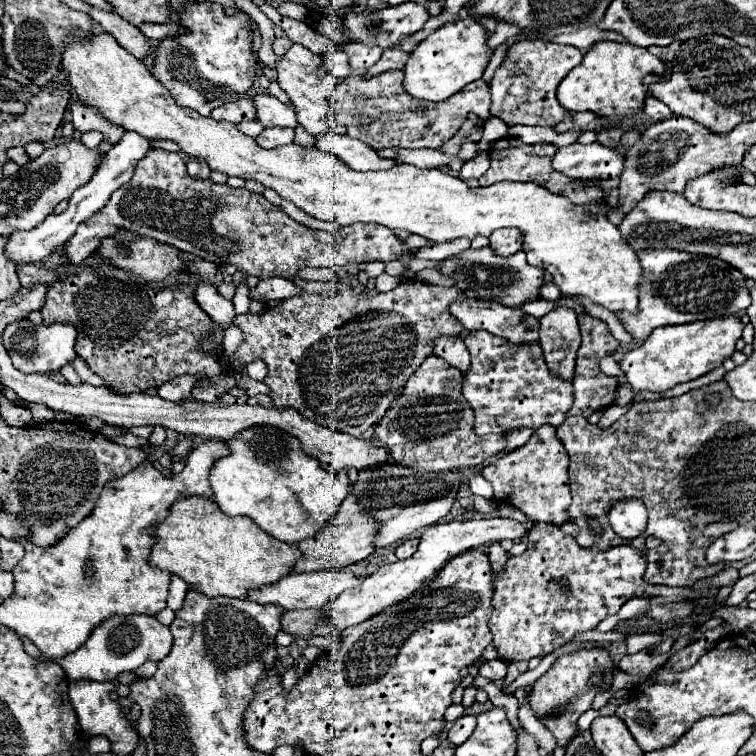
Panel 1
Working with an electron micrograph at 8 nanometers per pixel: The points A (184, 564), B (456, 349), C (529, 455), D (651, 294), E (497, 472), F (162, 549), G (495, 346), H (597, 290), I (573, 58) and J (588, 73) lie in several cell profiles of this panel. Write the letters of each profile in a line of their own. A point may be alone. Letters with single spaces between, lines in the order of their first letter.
A F
B
C E
D
G
H
I
J

